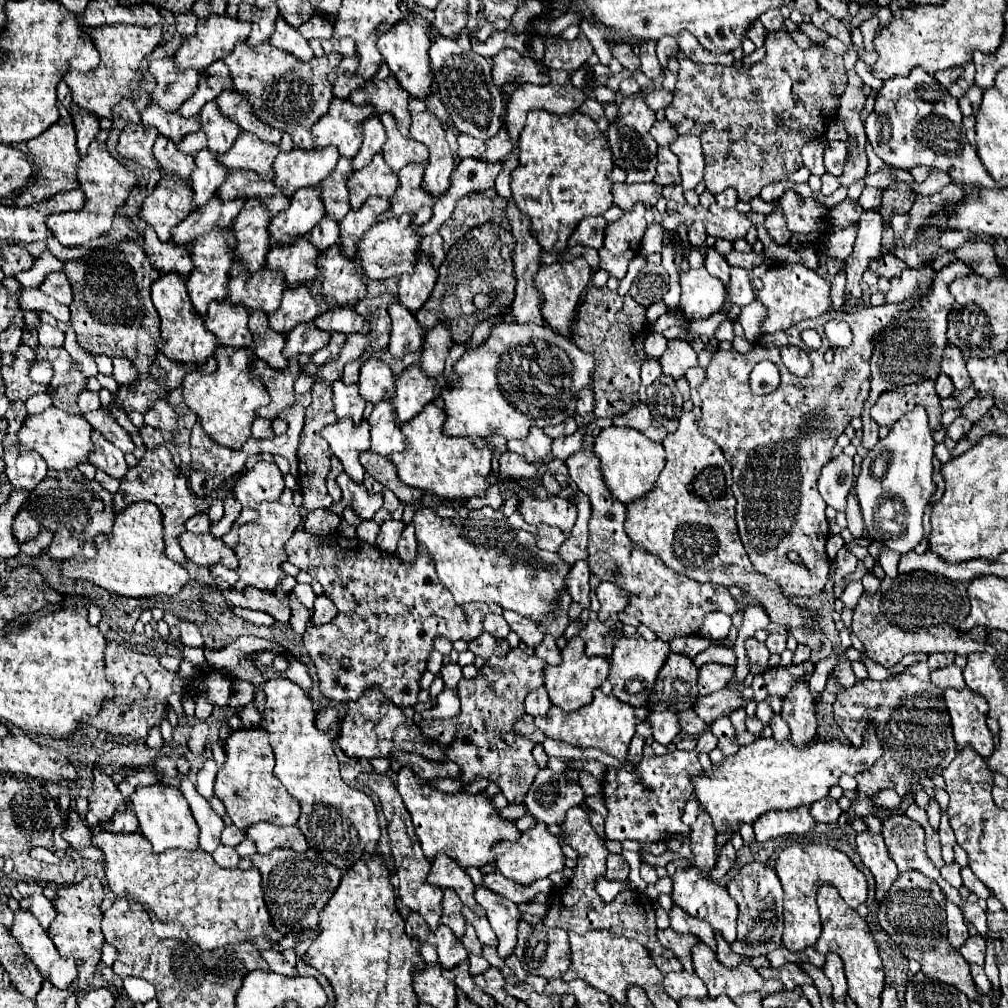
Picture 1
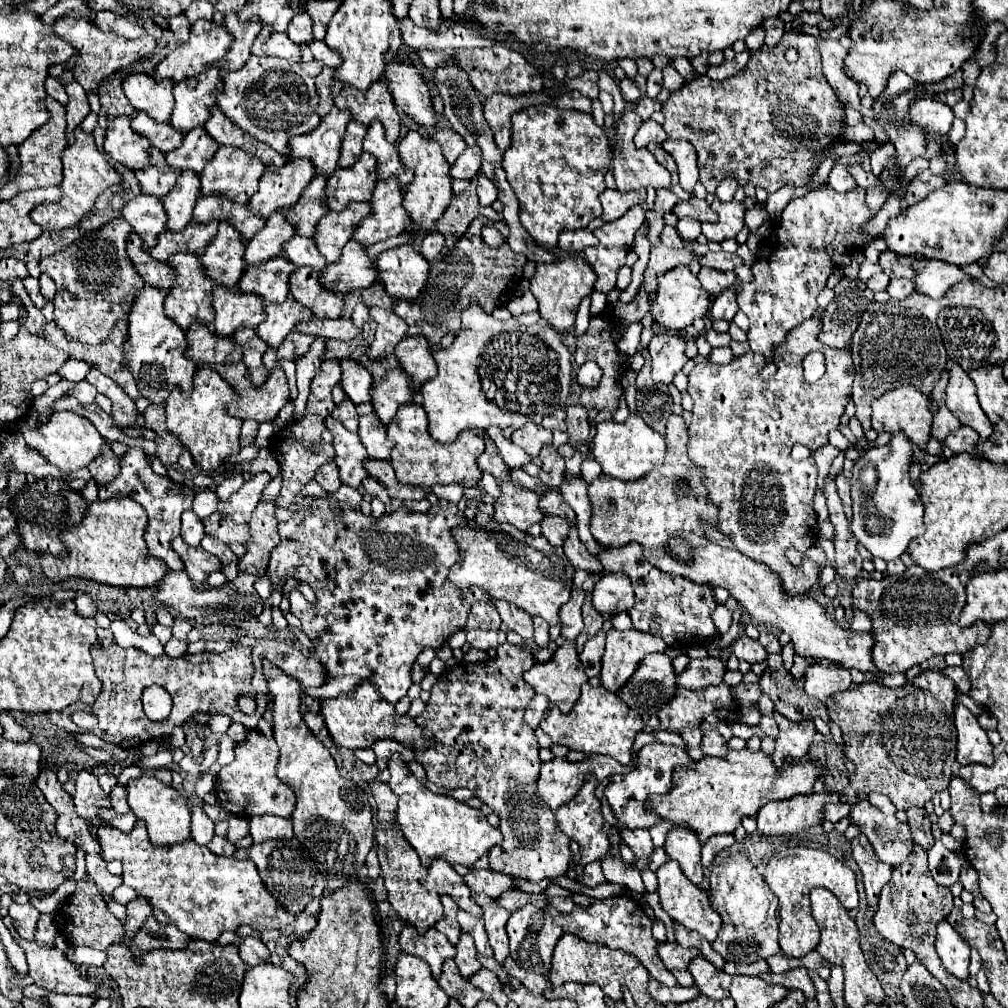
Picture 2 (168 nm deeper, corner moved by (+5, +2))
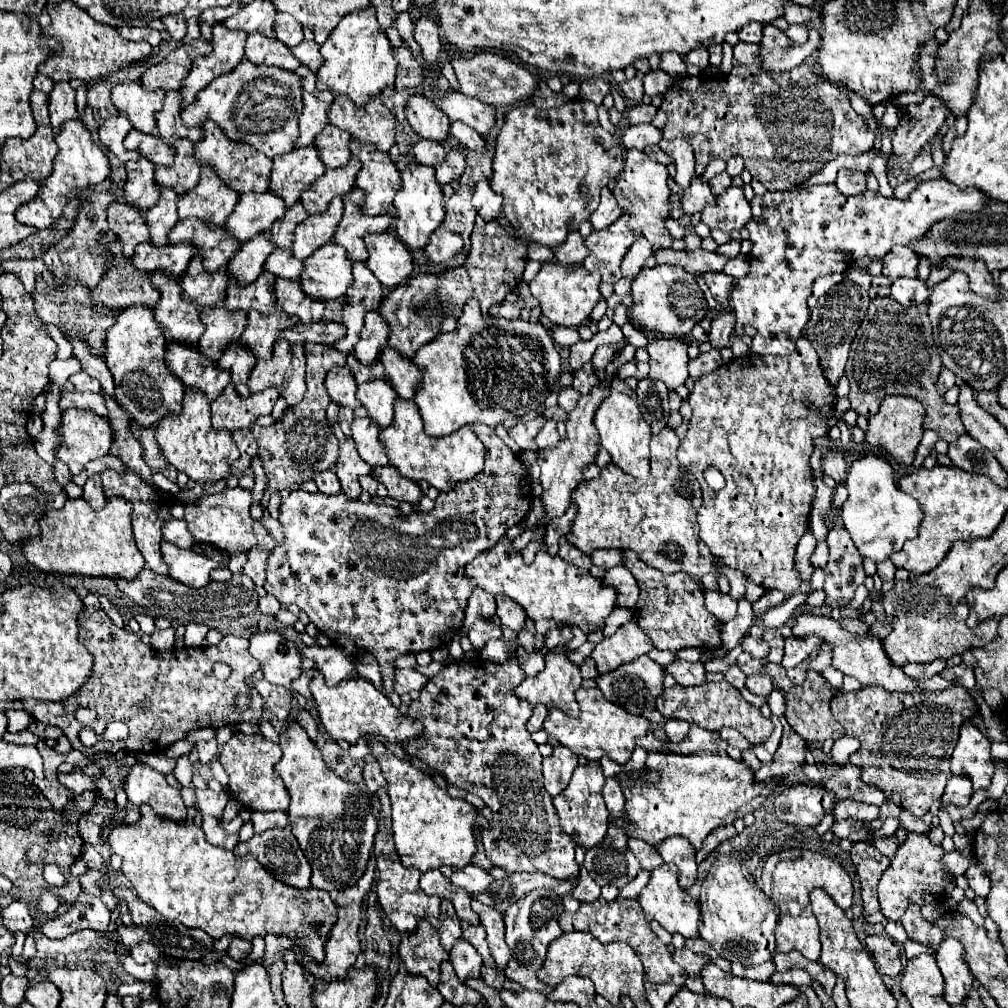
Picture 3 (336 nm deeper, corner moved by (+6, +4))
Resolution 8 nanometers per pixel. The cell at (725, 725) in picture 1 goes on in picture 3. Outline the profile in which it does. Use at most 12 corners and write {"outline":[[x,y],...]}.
{"outline":[[692,725],[682,743],[668,743],[670,753],[720,749],[728,745],[718,733]]}

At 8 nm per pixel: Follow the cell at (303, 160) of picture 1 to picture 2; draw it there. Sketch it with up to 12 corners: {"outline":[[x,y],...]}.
{"outline":[[309,159],[267,167],[251,211],[293,207],[313,175]]}

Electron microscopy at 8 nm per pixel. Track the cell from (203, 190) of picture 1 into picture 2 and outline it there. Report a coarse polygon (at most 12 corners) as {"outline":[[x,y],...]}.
{"outline":[[181,171],[165,195],[167,229],[181,231],[201,197],[195,171]]}

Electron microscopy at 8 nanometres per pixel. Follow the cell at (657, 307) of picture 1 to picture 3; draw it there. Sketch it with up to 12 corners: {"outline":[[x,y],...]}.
{"outline":[[612,379],[594,425],[632,477],[650,473],[650,423],[636,391]]}

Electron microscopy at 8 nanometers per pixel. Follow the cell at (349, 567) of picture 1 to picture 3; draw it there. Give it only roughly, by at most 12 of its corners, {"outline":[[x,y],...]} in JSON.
{"outline":[[492,427],[484,471],[404,517],[292,491],[264,589],[344,651],[448,645],[464,565],[532,505]]}

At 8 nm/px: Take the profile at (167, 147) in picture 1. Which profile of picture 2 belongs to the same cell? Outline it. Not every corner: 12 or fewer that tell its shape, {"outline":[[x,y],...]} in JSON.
{"outline":[[151,147],[147,169],[135,171],[143,193],[165,197],[181,171]]}

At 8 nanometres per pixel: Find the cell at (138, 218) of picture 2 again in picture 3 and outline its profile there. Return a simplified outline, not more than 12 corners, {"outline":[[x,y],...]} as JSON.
{"outline":[[124,203],[106,209],[110,231],[132,257],[148,241],[144,215]]}

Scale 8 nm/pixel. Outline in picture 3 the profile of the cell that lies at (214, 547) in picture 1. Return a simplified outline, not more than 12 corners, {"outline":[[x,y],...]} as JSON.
{"outline":[[162,543],[168,577],[206,587],[218,563]]}

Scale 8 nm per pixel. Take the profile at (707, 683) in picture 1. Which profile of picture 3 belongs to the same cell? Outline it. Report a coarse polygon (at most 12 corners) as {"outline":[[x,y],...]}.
{"outline":[[680,659],[666,665],[678,685],[702,685],[704,671],[700,661]]}

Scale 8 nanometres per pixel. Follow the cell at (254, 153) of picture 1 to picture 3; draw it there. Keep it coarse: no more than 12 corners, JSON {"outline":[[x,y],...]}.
{"outline":[[212,169],[176,203],[178,219],[220,227],[240,195]]}

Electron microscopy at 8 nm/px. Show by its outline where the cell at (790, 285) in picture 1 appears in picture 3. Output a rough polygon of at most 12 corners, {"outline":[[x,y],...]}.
{"outline":[[834,183],[750,205],[734,335],[788,355],[818,275],[910,245],[986,205],[920,183],[908,199]]}

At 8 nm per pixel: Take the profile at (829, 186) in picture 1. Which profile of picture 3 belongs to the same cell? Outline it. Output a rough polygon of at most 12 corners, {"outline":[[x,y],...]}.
{"outline":[[840,171],[836,185],[844,195],[866,191],[866,175]]}

